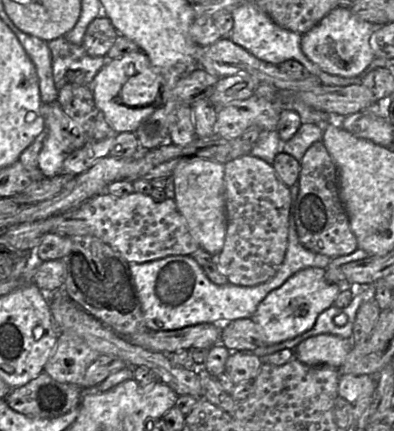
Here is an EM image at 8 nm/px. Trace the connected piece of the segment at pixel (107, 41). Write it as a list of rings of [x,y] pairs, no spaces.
[[[105,16],[94,19],[88,26],[82,46],[93,57],[105,57],[113,46],[118,32]]]

